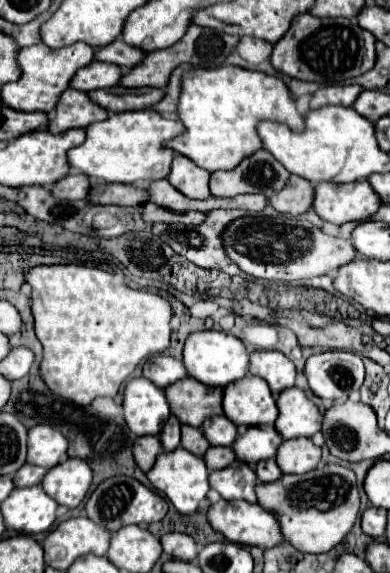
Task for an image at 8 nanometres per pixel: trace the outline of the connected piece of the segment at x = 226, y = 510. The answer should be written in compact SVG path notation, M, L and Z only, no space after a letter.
M220 499L218 503L210 505L208 523L228 541L240 545L274 547L282 541L276 517L258 503Z

